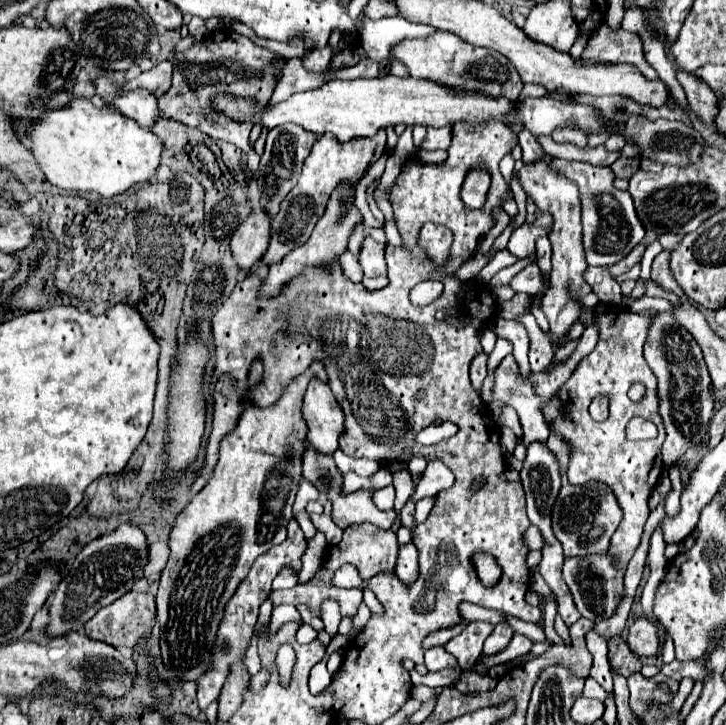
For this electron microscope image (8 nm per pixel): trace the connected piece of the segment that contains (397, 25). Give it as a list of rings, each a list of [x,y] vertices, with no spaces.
[[[391,16],[381,20],[369,20],[363,18],[363,26],[359,30],[359,42],[365,54],[379,62],[389,58],[389,46],[395,46],[403,38],[423,38],[437,32],[437,28],[421,26],[421,24],[409,24],[405,18]]]

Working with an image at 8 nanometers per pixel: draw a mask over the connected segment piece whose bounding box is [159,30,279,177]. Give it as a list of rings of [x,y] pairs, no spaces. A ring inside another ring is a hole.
[[[215,30],[209,36],[211,42],[195,42],[185,52],[173,52],[175,64],[173,64],[173,80],[171,88],[159,98],[159,108],[165,116],[177,118],[187,126],[198,128],[211,138],[233,142],[237,148],[241,148],[247,156],[248,177],[252,177],[258,169],[260,156],[249,145],[249,132],[254,124],[252,122],[237,124],[227,122],[225,116],[209,106],[209,98],[215,92],[235,94],[241,98],[253,98],[259,102],[269,102],[275,86],[277,86],[277,74],[271,62],[279,56],[267,48],[255,46],[249,38],[237,34],[237,32],[223,32]],[[229,130],[229,136],[223,136]],[[233,130],[233,132],[231,132]]]

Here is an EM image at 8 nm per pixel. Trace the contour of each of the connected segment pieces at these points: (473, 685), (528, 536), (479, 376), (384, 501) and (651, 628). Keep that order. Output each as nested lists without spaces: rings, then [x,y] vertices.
[[[463,672],[461,680],[457,682],[457,688],[461,692],[485,692],[485,690],[493,690],[497,681],[493,680],[491,676],[479,676],[477,672]]]
[[[529,526],[529,530],[525,532],[525,542],[529,544],[531,550],[541,550],[545,546],[545,540],[543,540],[541,532],[535,526]]]
[[[481,352],[471,362],[471,384],[473,384],[473,388],[477,392],[481,392],[481,384],[485,380],[485,376],[487,376],[487,358],[489,356],[485,352]]]
[[[387,486],[387,488],[379,488],[373,494],[373,502],[381,508],[381,510],[391,510],[393,508],[393,500],[395,500],[395,488]]]
[[[637,618],[631,626],[629,626],[629,634],[627,634],[627,644],[633,650],[633,654],[637,654],[639,658],[649,658],[655,656],[661,640],[659,640],[659,628],[655,626],[655,622],[647,620],[647,618]]]

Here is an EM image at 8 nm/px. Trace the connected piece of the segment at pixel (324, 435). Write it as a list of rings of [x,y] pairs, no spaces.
[[[313,378],[307,386],[303,416],[309,426],[307,440],[319,454],[329,454],[339,448],[341,432],[345,432],[345,416],[331,394],[331,388]]]

